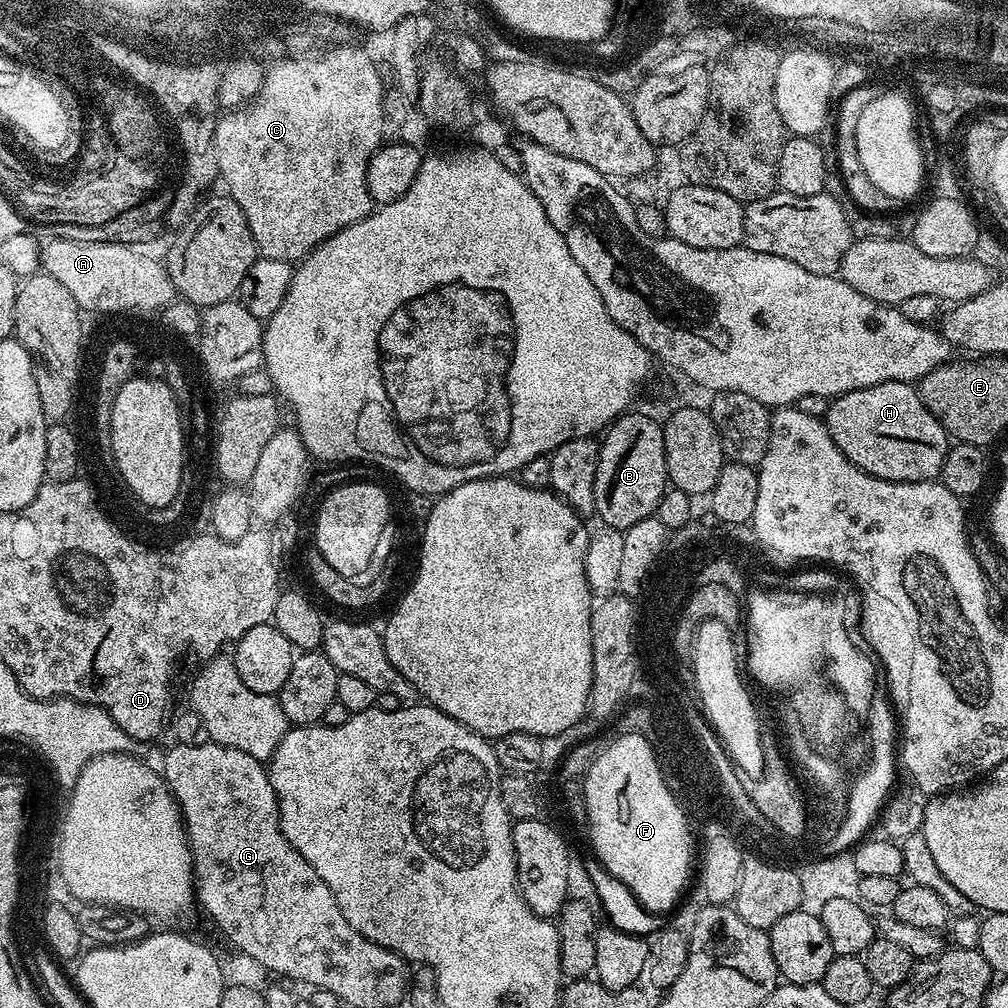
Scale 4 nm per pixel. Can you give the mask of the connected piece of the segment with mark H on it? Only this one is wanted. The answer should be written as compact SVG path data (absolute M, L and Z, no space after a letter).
M891 380L878 386L847 392L835 397L828 405L826 417L828 433L834 438L838 450L854 466L866 474L894 482L935 481L942 470L942 462L950 447L950 437L944 427L926 410L919 391L907 380Z

